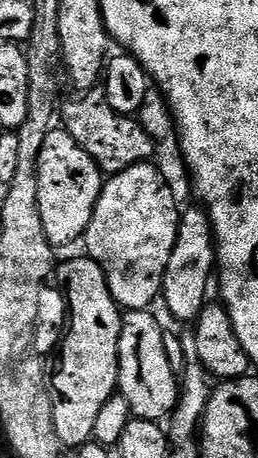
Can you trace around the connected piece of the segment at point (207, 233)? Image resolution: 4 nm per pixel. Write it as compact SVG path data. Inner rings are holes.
M204 208L185 209L181 215L181 222L177 228L175 247L171 251L171 259L167 259L167 271L163 275L161 284L160 300L165 301L165 309L177 321L196 322L199 314L205 310L209 297L209 280L215 277L215 266L217 263L217 246L213 239L213 225L209 222L209 215Z

